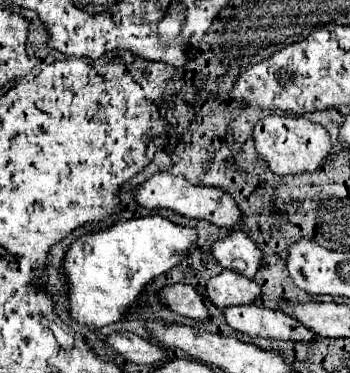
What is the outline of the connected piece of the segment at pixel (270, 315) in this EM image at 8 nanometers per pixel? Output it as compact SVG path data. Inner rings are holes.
M238 305L222 309L222 315L228 327L250 337L292 341L312 341L316 337L310 329L300 325L296 319L284 315L282 311L272 311L256 305Z

